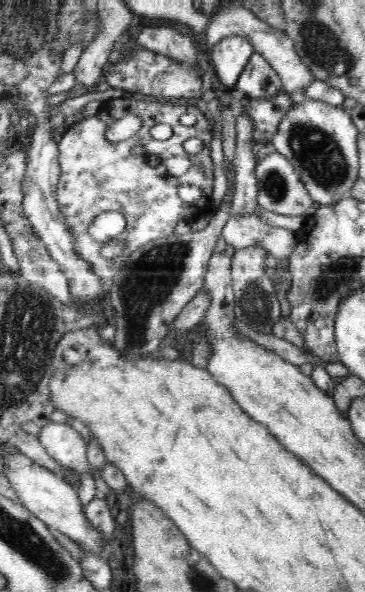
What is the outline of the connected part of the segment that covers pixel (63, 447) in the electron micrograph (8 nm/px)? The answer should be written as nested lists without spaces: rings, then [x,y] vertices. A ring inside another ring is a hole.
[[[53,423],[43,427],[39,435],[41,445],[57,463],[79,472],[89,473],[89,460],[83,437],[67,423]]]

